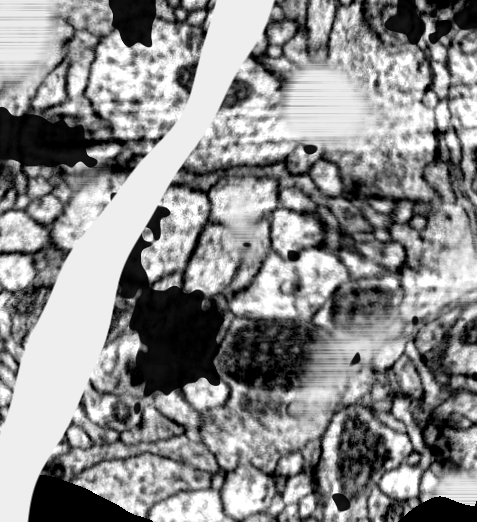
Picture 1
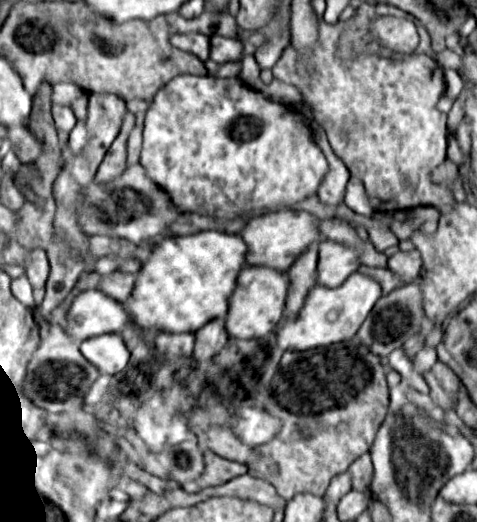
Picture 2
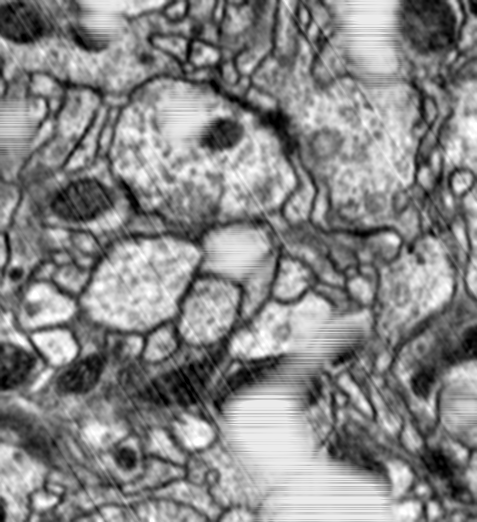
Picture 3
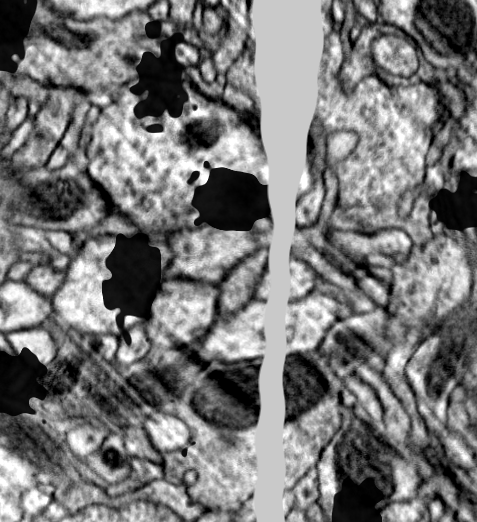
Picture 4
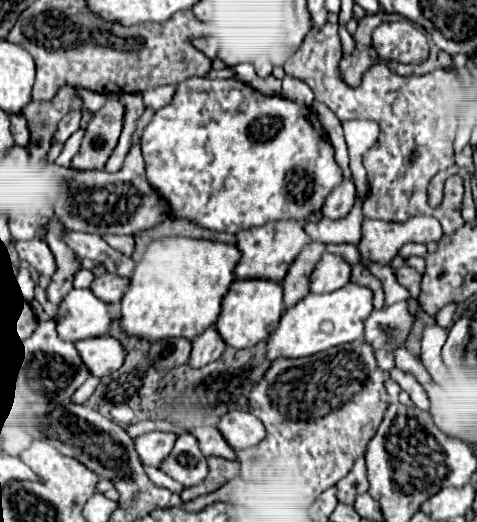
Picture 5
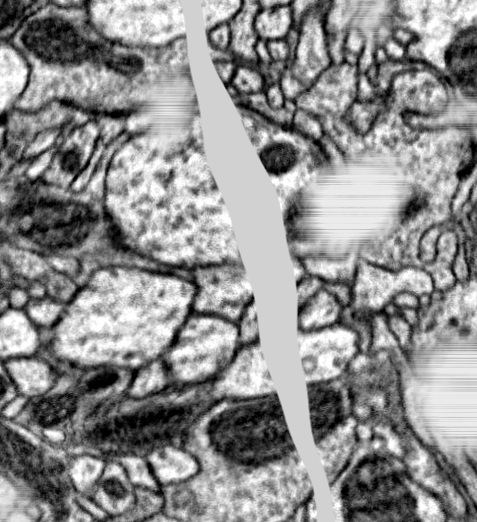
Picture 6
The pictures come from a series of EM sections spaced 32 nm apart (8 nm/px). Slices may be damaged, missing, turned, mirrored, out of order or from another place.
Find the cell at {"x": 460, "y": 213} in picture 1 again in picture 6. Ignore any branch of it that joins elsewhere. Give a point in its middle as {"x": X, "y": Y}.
{"x": 460, "y": 315}

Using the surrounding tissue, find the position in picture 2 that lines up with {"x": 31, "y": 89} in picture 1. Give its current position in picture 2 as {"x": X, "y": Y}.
{"x": 92, "y": 168}

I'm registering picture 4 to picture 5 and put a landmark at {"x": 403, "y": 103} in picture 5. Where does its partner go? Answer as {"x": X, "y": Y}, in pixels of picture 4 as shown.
{"x": 386, "y": 115}

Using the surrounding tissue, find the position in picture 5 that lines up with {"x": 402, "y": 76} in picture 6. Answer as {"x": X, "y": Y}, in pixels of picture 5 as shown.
{"x": 380, "y": 29}

